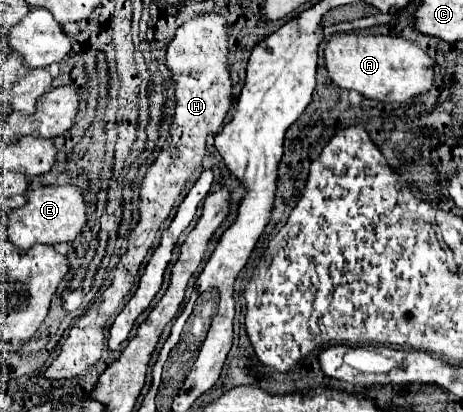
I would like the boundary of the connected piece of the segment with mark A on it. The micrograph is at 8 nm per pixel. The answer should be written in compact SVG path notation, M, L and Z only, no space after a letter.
M338 33L326 43L324 61L330 79L338 87L358 91L366 99L402 103L434 85L432 59L418 45L394 35Z

